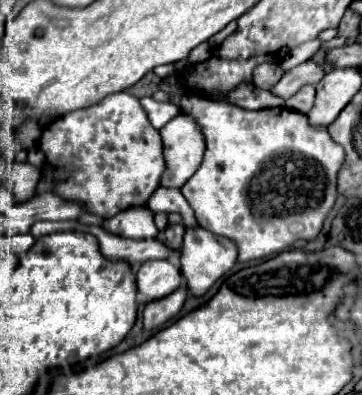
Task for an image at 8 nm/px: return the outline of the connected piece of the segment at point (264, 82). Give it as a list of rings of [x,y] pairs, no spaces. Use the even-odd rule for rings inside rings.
[[[262,63],[260,67],[256,67],[256,71],[252,75],[254,85],[260,89],[269,89],[284,75],[284,71],[282,71],[280,65],[272,67],[270,63]]]

